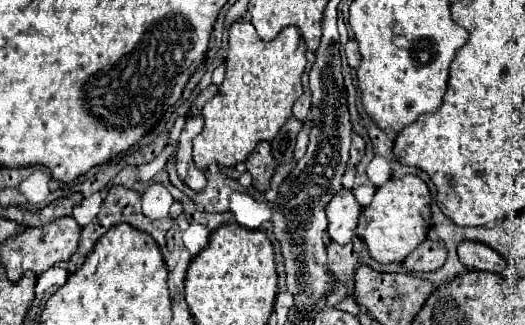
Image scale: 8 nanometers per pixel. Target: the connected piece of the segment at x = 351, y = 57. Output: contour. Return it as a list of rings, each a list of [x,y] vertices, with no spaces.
[[[350,40],[346,44],[346,58],[348,58],[348,64],[356,70],[360,66],[360,52],[358,52],[358,44],[354,40]]]

